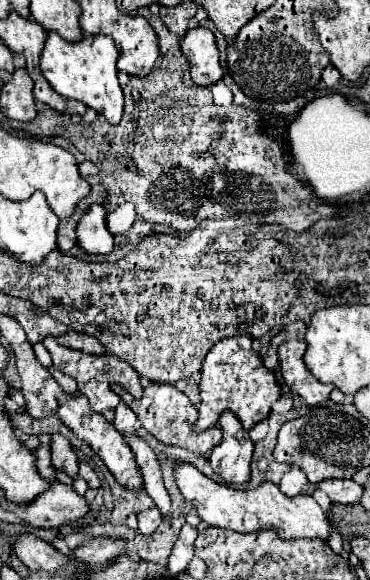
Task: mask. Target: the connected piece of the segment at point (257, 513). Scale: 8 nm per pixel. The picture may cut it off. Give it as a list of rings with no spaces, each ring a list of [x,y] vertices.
[[[184,462],[174,464],[174,478],[176,478],[176,484],[180,488],[180,494],[190,504],[194,504],[200,520],[210,524],[210,526],[228,528],[228,530],[242,532],[242,534],[274,528],[274,530],[278,530],[280,538],[284,538],[284,540],[290,540],[290,538],[322,538],[322,540],[328,540],[330,524],[326,520],[326,514],[314,502],[314,498],[308,494],[286,496],[272,482],[264,482],[254,490],[236,490],[230,486],[220,486],[218,482],[200,474],[196,466],[184,464]]]

